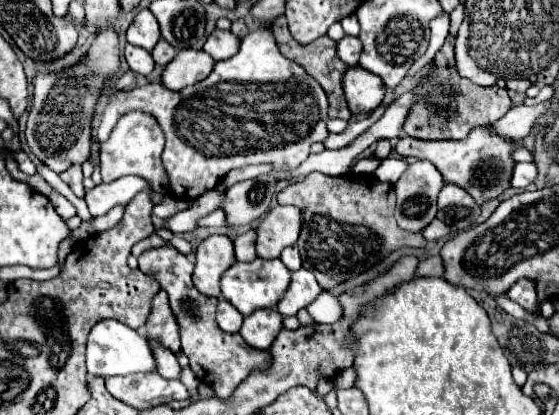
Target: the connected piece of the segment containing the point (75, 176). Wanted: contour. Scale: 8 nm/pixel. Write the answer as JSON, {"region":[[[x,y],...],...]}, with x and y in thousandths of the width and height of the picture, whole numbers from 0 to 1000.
{"region":[[[129,398],[129,402],[118,407],[114,417],[107,417],[107,427],[111,427],[111,436],[132,460],[136,475],[150,480],[154,460],[150,460],[150,446],[147,446],[147,402],[143,402],[143,398]]]}

